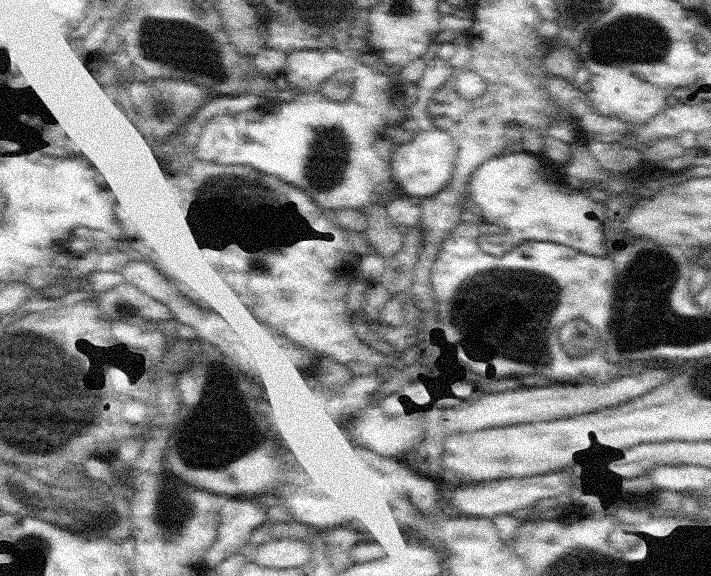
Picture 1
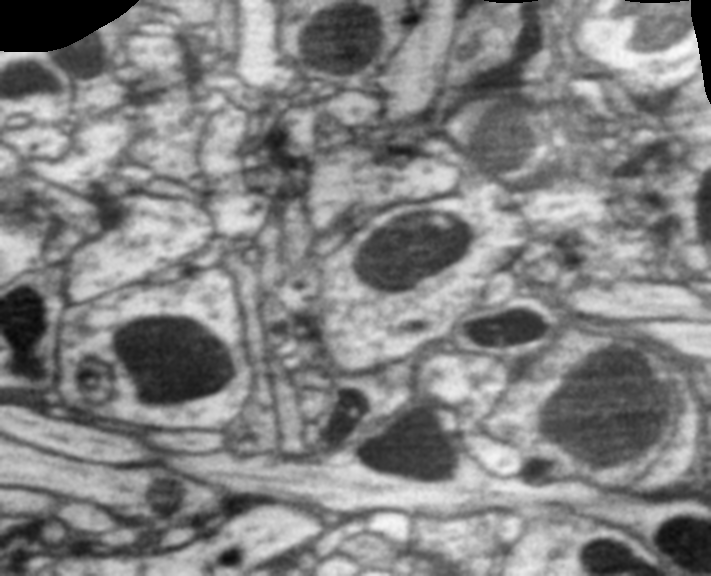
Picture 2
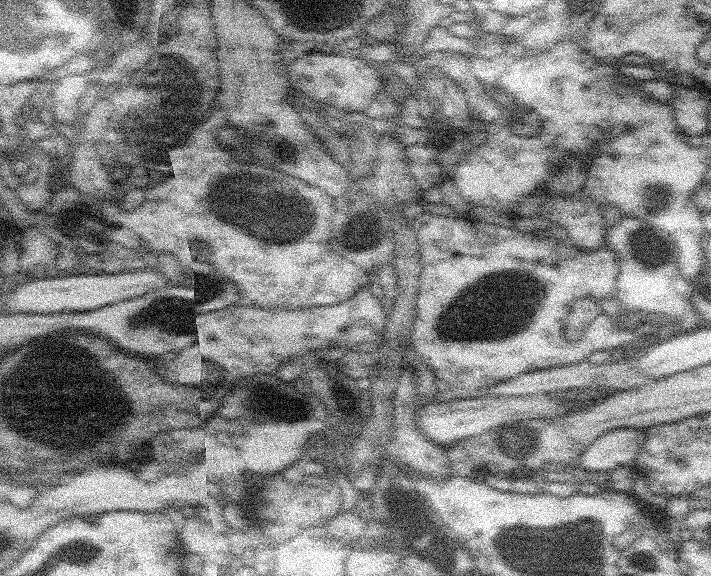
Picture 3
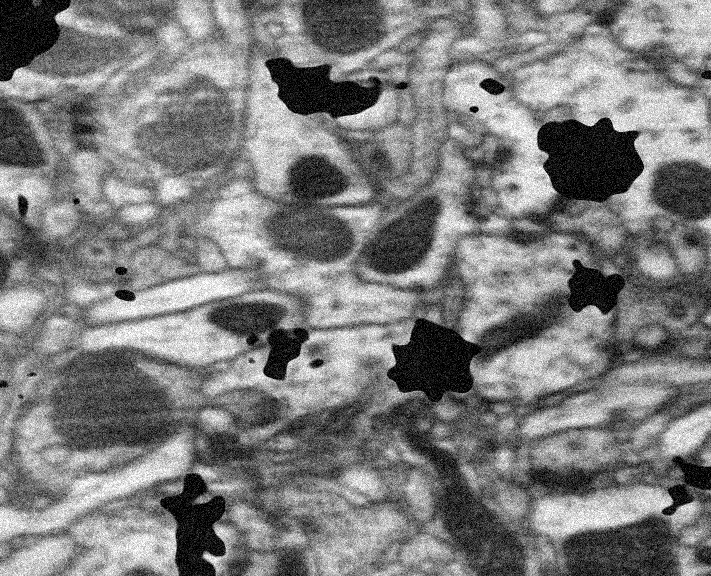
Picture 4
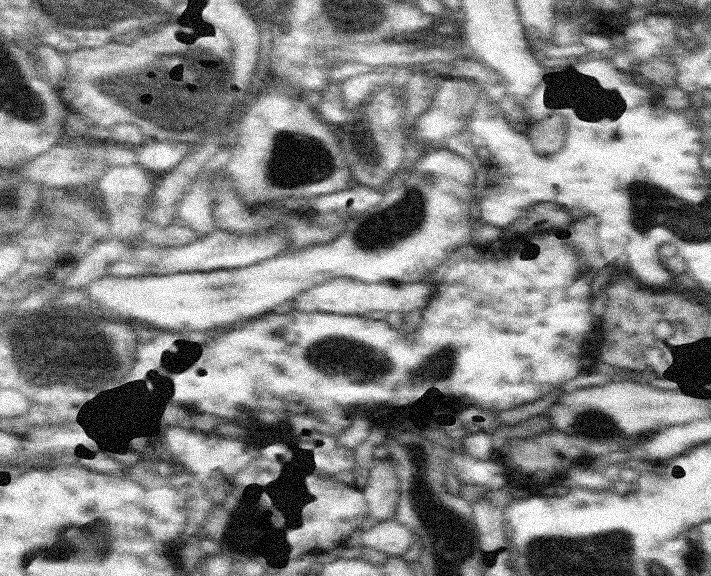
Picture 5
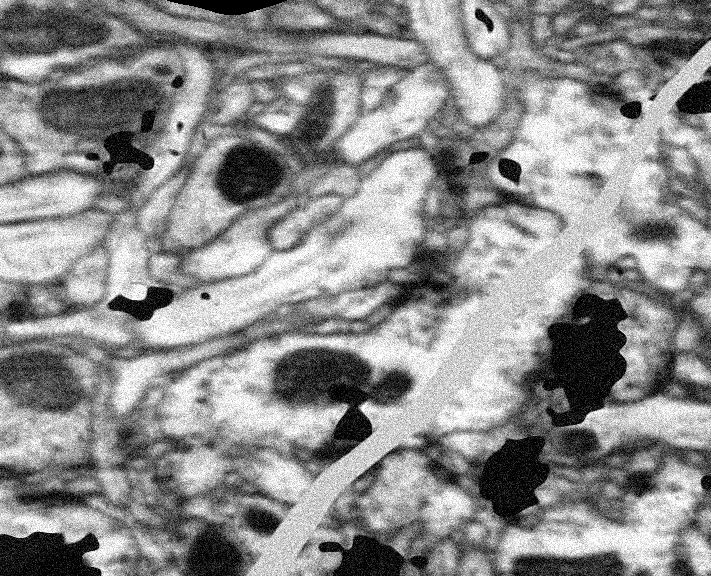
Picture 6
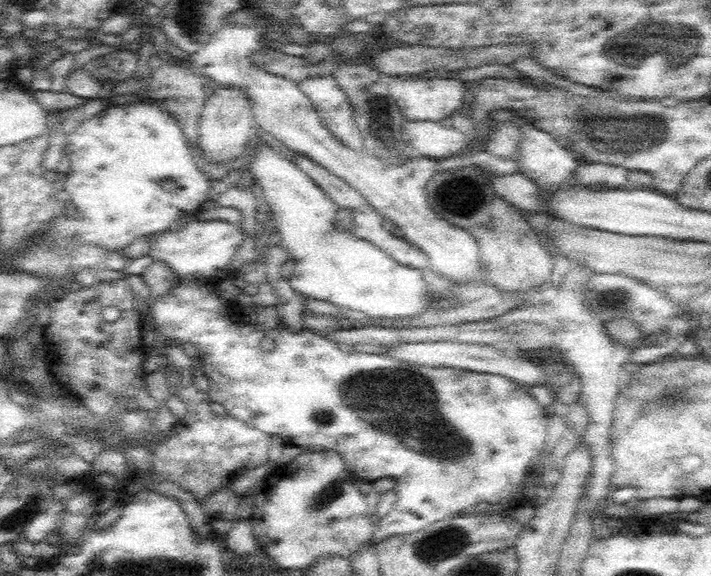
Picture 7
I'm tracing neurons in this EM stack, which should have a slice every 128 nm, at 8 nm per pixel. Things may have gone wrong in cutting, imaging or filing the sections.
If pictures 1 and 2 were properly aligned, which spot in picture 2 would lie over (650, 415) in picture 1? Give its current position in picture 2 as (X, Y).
(15, 455)

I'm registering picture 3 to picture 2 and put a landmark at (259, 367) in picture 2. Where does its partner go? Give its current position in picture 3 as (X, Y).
(412, 319)

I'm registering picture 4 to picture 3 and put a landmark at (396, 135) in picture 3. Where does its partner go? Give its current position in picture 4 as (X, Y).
(429, 151)

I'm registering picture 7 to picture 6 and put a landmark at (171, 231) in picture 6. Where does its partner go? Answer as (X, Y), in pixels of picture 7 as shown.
(536, 252)

